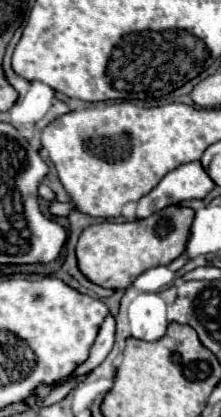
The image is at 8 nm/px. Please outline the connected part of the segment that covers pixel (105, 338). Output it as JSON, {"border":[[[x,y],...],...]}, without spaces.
{"border":[[[107,316],[105,322],[103,322],[103,326],[101,326],[101,330],[99,330],[99,334],[97,334],[95,344],[89,350],[89,358],[81,366],[77,366],[77,370],[73,370],[73,374],[69,378],[65,378],[65,382],[69,382],[75,376],[89,374],[93,368],[97,368],[107,358],[107,354],[111,352],[113,340],[115,340],[115,318]]]}

